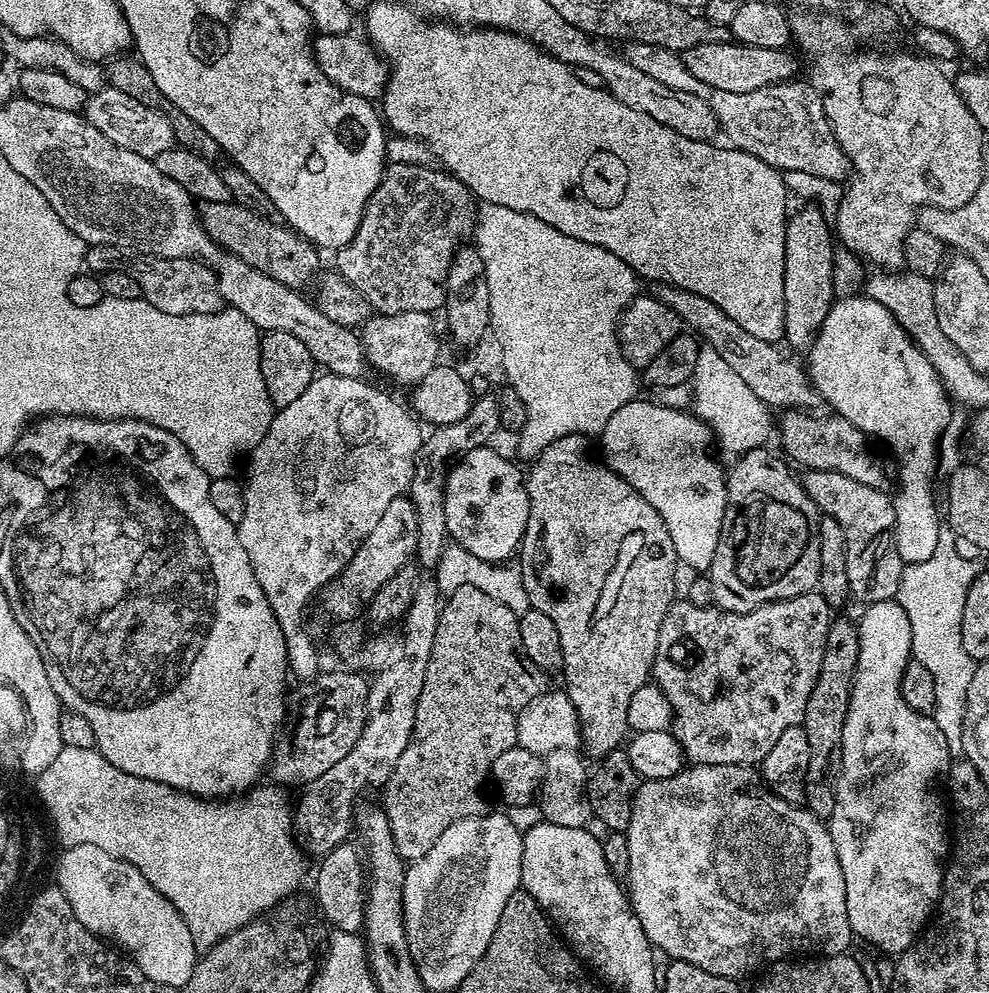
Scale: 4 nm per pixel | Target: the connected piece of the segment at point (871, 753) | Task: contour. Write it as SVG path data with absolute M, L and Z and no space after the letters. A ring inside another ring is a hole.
M887 600L877 604L869 604L863 609L858 627L860 638L858 644L858 666L856 678L852 684L850 706L846 710L846 726L842 726L842 766L836 787L836 801L834 814L827 821L828 832L832 835L834 850L838 854L838 862L842 866L842 878L846 878L846 914L850 918L850 926L857 937L860 936L868 944L881 948L884 952L899 954L905 952L909 946L923 933L934 909L939 905L940 894L944 887L946 861L950 856L950 836L944 833L944 812L946 816L946 796L942 791L942 777L950 764L950 753L946 746L946 738L942 730L938 730L938 722L932 720L931 715L915 712L902 698L902 676L906 670L912 654L912 626L906 610L896 600Z

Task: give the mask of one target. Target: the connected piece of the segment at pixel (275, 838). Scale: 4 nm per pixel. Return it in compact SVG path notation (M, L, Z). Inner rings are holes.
M66 747L61 748L58 758L54 758L54 762L50 762L50 766L46 766L46 770L42 770L34 780L34 792L39 799L39 803L46 806L48 819L54 829L55 839L60 839L64 848L89 844L90 846L98 846L98 850L106 850L106 854L110 854L114 858L130 862L130 866L138 869L146 878L146 882L150 882L150 886L154 886L154 890L158 890L158 894L165 896L178 910L178 914L182 914L182 918L190 930L190 938L196 944L197 949L200 950L212 948L219 940L229 936L231 932L237 932L239 928L244 928L252 920L261 917L269 910L275 909L277 905L285 901L282 899L290 895L299 886L300 879L304 876L304 859L306 859L306 856L294 835L294 808L290 803L290 796L288 800L287 794L284 793L287 791L280 786L260 787L253 787L235 798L191 796L189 792L181 792L178 788L171 788L153 780L143 780L134 774L126 774L122 770L110 766L110 762L106 762L106 758L102 758L102 754L95 748L74 750Z

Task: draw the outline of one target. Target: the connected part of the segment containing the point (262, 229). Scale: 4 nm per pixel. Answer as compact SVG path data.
M232 201L226 202L202 202L199 205L200 221L203 229L225 252L240 258L248 266L261 270L275 281L282 282L297 290L303 289L303 285L311 283L320 266L318 266L319 251L316 246L299 236L290 228L274 224L254 214L252 210L238 206Z

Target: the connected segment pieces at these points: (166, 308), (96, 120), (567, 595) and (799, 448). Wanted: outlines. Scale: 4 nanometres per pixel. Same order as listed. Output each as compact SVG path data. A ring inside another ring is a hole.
M136 258L130 265L132 276L138 282L140 295L150 306L162 310L162 314L185 316L186 314L214 314L220 311L222 301L216 273L200 260L186 258Z
M111 86L103 88L101 92L91 93L82 115L90 122L90 126L94 126L94 130L106 134L114 146L122 146L122 150L134 150L134 154L142 154L142 158L147 160L155 160L158 154L162 154L162 150L170 150L176 144L174 131L163 114L142 106L137 99Z
M570 434L566 438L558 438L558 442L550 442L550 446L546 446L546 450L542 450L542 454L531 461L532 473L529 471L526 476L530 498L530 518L526 522L524 537L518 549L518 567L522 586L526 586L526 594L530 598L532 607L546 614L546 618L551 618L554 621L554 627L558 630L558 642L562 642L562 658L564 659L562 691L568 695L578 714L583 751L589 757L592 755L593 758L599 758L617 751L629 735L627 710L630 698L639 687L649 683L654 654L658 650L658 630L662 630L662 618L666 618L670 606L678 596L676 593L678 561L674 542L670 538L670 530L666 530L666 522L662 522L658 510L654 510L654 506L650 506L650 502L646 502L646 498L642 498L642 494L638 494L638 490L630 486L630 482L614 474L614 470L610 470L607 464L599 459L591 460L587 456L588 444L590 444L589 437Z
M788 410L785 411L784 417L779 417L778 432L784 435L784 448L789 461L801 464L801 469L811 470L814 472L841 472L846 474L848 478L854 478L856 482L863 482L866 486L874 486L875 488L887 489L888 472L890 476L890 468L884 465L884 460L876 452L868 449L870 445L869 437L865 436L862 430L858 430L858 426L854 426L850 422L846 422L846 418L835 414L813 414L811 411Z

